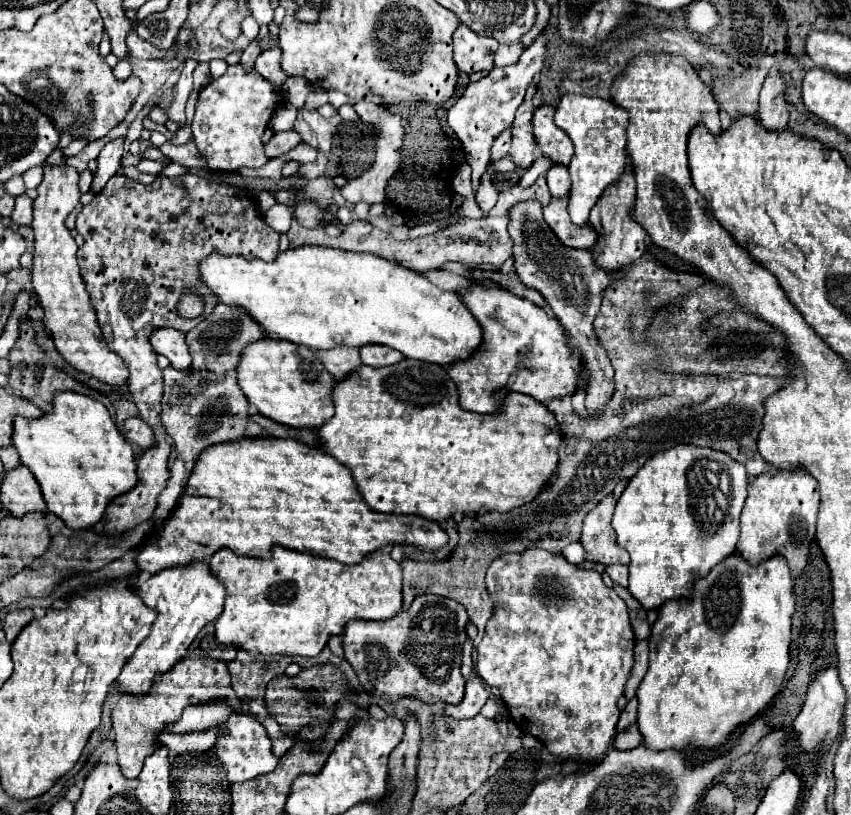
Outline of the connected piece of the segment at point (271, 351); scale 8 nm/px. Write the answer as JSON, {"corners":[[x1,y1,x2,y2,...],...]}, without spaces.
{"corners":[[266,338,248,344,238,366,238,384,248,402,258,408,258,414,284,426,316,430,334,414,332,390,336,386,336,378,324,368,318,356,314,358,312,354,310,360,304,358,302,348,292,342]]}

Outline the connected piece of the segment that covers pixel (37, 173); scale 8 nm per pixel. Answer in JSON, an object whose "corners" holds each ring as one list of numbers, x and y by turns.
{"corners":[[36,166,36,168,30,168,28,172,22,174,24,182,26,182,26,188,28,190,34,190,38,184,40,184,40,178,42,178,42,166]]}

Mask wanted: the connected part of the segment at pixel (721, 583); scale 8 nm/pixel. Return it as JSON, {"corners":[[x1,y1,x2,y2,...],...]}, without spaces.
{"corners":[[732,554,730,558,726,558,724,562,720,562,718,566,714,566,714,570,696,582,694,586,694,600,668,600,662,604,662,608,658,610,658,620,652,626,652,638,650,638,650,666,648,672,644,676,644,680,640,682,638,690,636,690,636,698,638,698,638,730,642,734,642,744,646,748,652,750,686,750,688,746,692,746,694,750,712,750,712,748,720,748,728,742,730,734,744,722,752,720,754,716,758,716,772,700,774,696,780,692,786,670,788,670,788,660,790,660,790,628,792,628,792,614,794,614,794,594,792,594,792,576,788,570,788,564,784,558,772,556,766,562,762,562,760,566,750,566,748,562,744,562,744,558,740,554]]}

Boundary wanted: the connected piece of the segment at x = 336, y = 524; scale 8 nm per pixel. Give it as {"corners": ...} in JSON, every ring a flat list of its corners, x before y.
{"corners":[[244,438,238,442,210,446,200,454,180,504,162,524,162,530,158,530,158,534,150,534,138,548,136,562,142,572,158,574,168,566,208,562,220,548,228,548,238,556,270,558,272,548,282,546,354,566,360,564,364,556,386,544,402,544,424,552,436,552,448,544,448,534,436,526,436,522,428,522,418,516,396,516,370,510,358,492,352,472,320,448,310,448,298,440]]}

